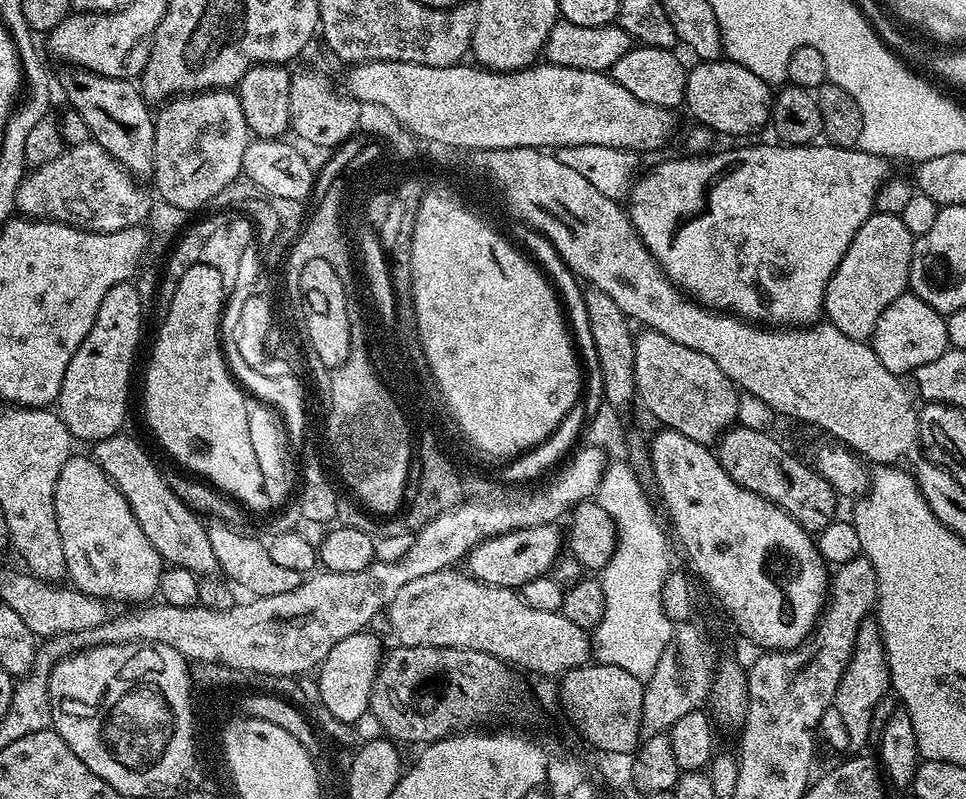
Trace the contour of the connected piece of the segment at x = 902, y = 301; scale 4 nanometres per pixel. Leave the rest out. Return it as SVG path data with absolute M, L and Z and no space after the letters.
M914 294L897 296L878 318L870 337L870 347L886 370L897 374L915 373L917 368L949 350L947 319Z

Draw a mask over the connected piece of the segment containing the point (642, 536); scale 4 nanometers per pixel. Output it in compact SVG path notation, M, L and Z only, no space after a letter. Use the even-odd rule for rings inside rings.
M627 462L609 463L600 479L594 500L616 525L618 539L612 556L599 577L606 598L602 622L594 629L594 656L601 664L616 666L616 644L642 640L669 644L674 640L674 621L662 606L662 586L668 577L668 536L656 517L656 508L644 493L641 477ZM673 628L673 632L672 632Z

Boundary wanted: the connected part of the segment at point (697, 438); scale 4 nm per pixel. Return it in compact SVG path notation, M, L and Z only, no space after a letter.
M644 330L634 341L636 349L632 373L636 376L636 391L639 399L644 399L645 406L664 423L661 425L667 426L671 431L681 432L694 442L711 445L737 423L736 411L740 408L740 400L736 397L737 385L729 380L728 375L713 360L706 358L706 354L690 350L655 330Z

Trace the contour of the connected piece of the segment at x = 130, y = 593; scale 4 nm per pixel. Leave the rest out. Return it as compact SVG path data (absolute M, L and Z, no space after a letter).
M79 454L73 455L70 459L66 461L64 465L60 468L60 477L58 478L57 484L60 488L56 491L56 495L59 497L59 509L61 514L72 516L73 526L75 531L71 533L70 539L72 539L72 548L74 551L80 555L80 569L76 572L76 580L74 580L75 587L79 588L80 591L87 593L88 596L98 596L101 600L105 602L113 602L112 600L129 600L129 605L136 606L141 602L148 602L152 595L157 595L158 589L160 587L160 577L162 575L162 561L160 556L156 552L155 546L151 544L146 538L146 534L138 526L138 522L134 518L134 514L128 516L128 524L124 524L124 520L116 520L116 516L112 516L112 512L116 512L116 504L127 504L128 499L122 495L120 489L116 487L115 483L110 479L107 472L100 469L99 464L96 463L95 459L89 458L88 460L84 456L79 456Z

